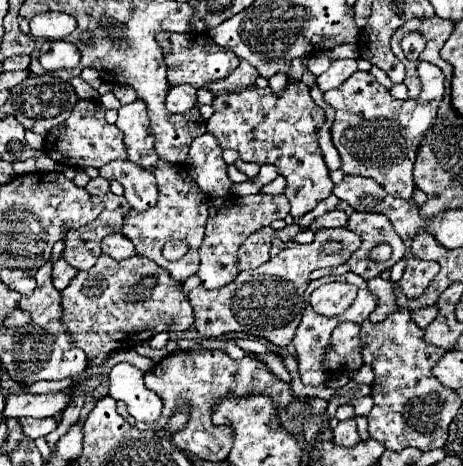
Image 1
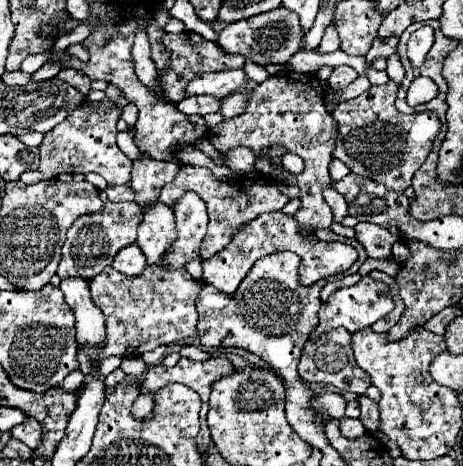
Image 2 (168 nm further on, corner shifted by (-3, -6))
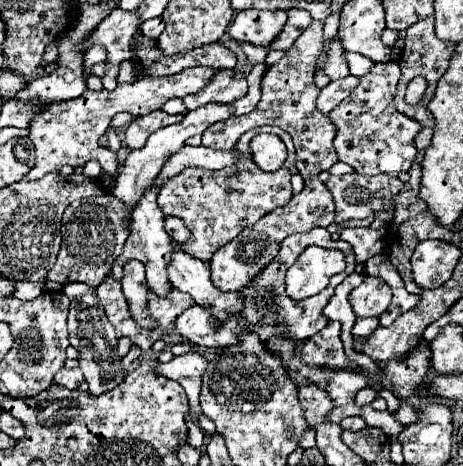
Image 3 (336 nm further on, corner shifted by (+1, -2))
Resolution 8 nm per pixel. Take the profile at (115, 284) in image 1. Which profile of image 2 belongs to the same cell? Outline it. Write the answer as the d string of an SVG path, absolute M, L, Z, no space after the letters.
M149 264L143 274L127 278L125 274L119 274L115 268L107 266L103 274L97 274L89 282L89 290L91 300L101 308L107 324L107 338L99 350L91 350L91 346L81 348L91 360L105 360L109 356L141 356L143 352L149 352L161 344L173 344L195 334L195 298L201 284L185 268L167 270L159 268L157 264Z

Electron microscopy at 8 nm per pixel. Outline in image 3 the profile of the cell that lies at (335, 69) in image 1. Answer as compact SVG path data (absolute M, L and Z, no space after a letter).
M335 36L327 46L325 46L325 52L327 52L327 60L323 64L323 70L325 74L331 78L331 80L339 80L339 78L345 78L349 74L349 66L347 66L347 60L345 60L345 50L339 42L339 36Z

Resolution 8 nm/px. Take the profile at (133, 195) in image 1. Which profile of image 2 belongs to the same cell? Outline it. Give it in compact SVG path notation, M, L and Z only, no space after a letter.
M155 200L155 206L143 206L143 222L139 224L139 230L137 230L137 244L143 250L143 254L147 256L147 262L163 266L161 256L165 254L167 246L171 246L173 240L175 240L175 218L173 218L173 210L167 204L159 202L159 200Z

